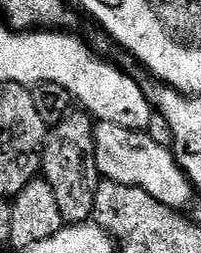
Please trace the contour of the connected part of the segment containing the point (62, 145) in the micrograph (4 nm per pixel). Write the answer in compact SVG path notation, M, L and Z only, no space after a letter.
M71 112L68 117L49 131L46 148L42 151L41 177L52 188L63 223L77 224L94 217L94 196L100 181L94 155L94 128L96 122L89 113Z

